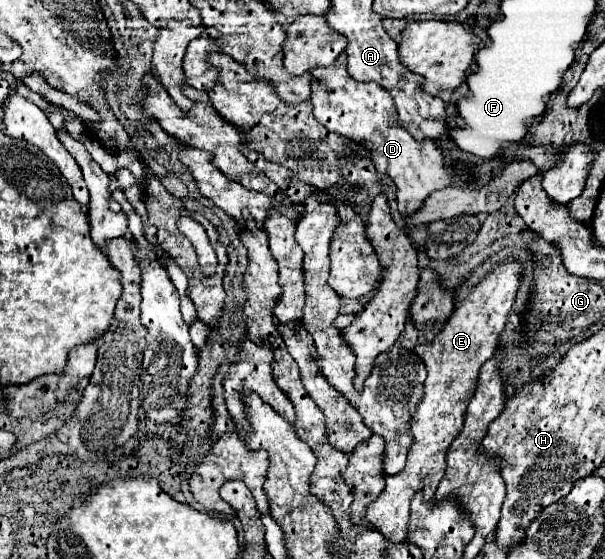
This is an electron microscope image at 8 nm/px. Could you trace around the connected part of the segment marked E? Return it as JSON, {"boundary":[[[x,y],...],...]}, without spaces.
{"boundary":[[[507,258],[491,274],[487,274],[479,286],[473,288],[467,300],[461,302],[461,306],[451,314],[431,348],[429,344],[421,344],[415,348],[415,352],[427,366],[427,378],[423,386],[425,394],[409,422],[413,444],[407,452],[407,466],[403,468],[403,472],[385,478],[385,490],[367,508],[365,514],[365,520],[371,524],[371,528],[387,536],[389,542],[405,542],[411,498],[419,490],[425,490],[427,498],[435,496],[437,484],[445,474],[445,454],[463,428],[465,408],[477,388],[479,370],[483,362],[487,362],[487,358],[491,358],[495,352],[497,338],[505,328],[507,316],[515,302],[515,294],[519,290],[519,278],[521,264]]]}

